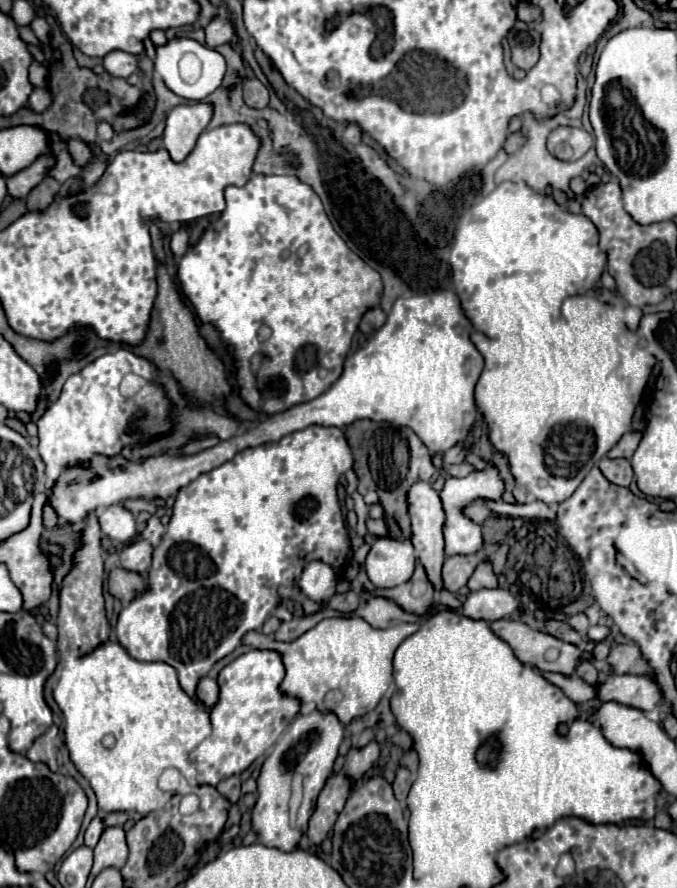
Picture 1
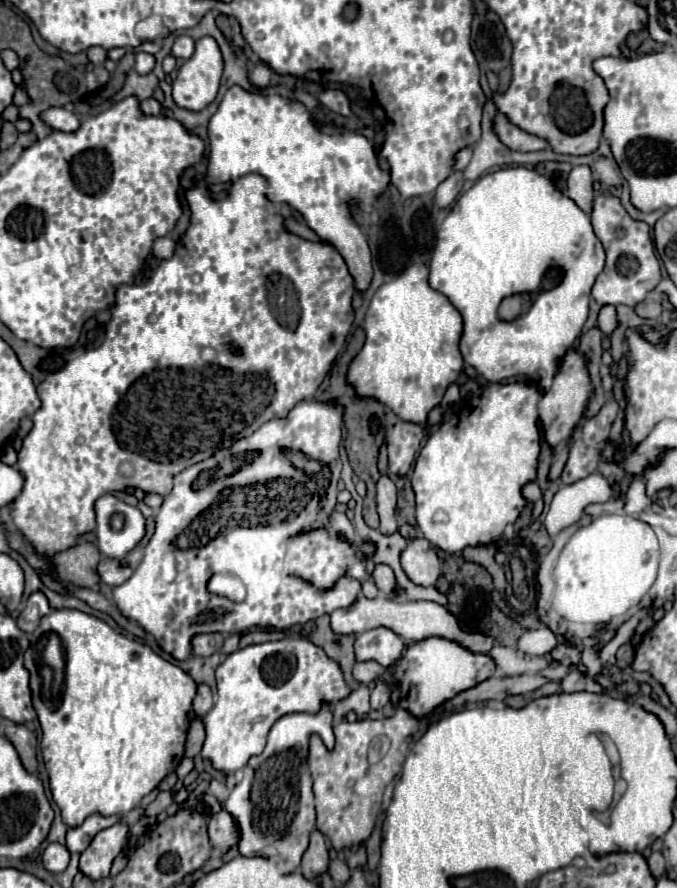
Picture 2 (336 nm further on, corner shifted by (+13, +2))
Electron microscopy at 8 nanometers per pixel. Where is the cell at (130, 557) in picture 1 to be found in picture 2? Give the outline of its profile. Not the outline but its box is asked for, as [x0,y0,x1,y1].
[97,556,133,586]

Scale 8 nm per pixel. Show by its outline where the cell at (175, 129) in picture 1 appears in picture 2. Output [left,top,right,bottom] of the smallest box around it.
[173,36,223,112]

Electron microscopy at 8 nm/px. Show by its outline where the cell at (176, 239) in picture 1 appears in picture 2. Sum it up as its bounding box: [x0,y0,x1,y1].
[153,236,175,260]

